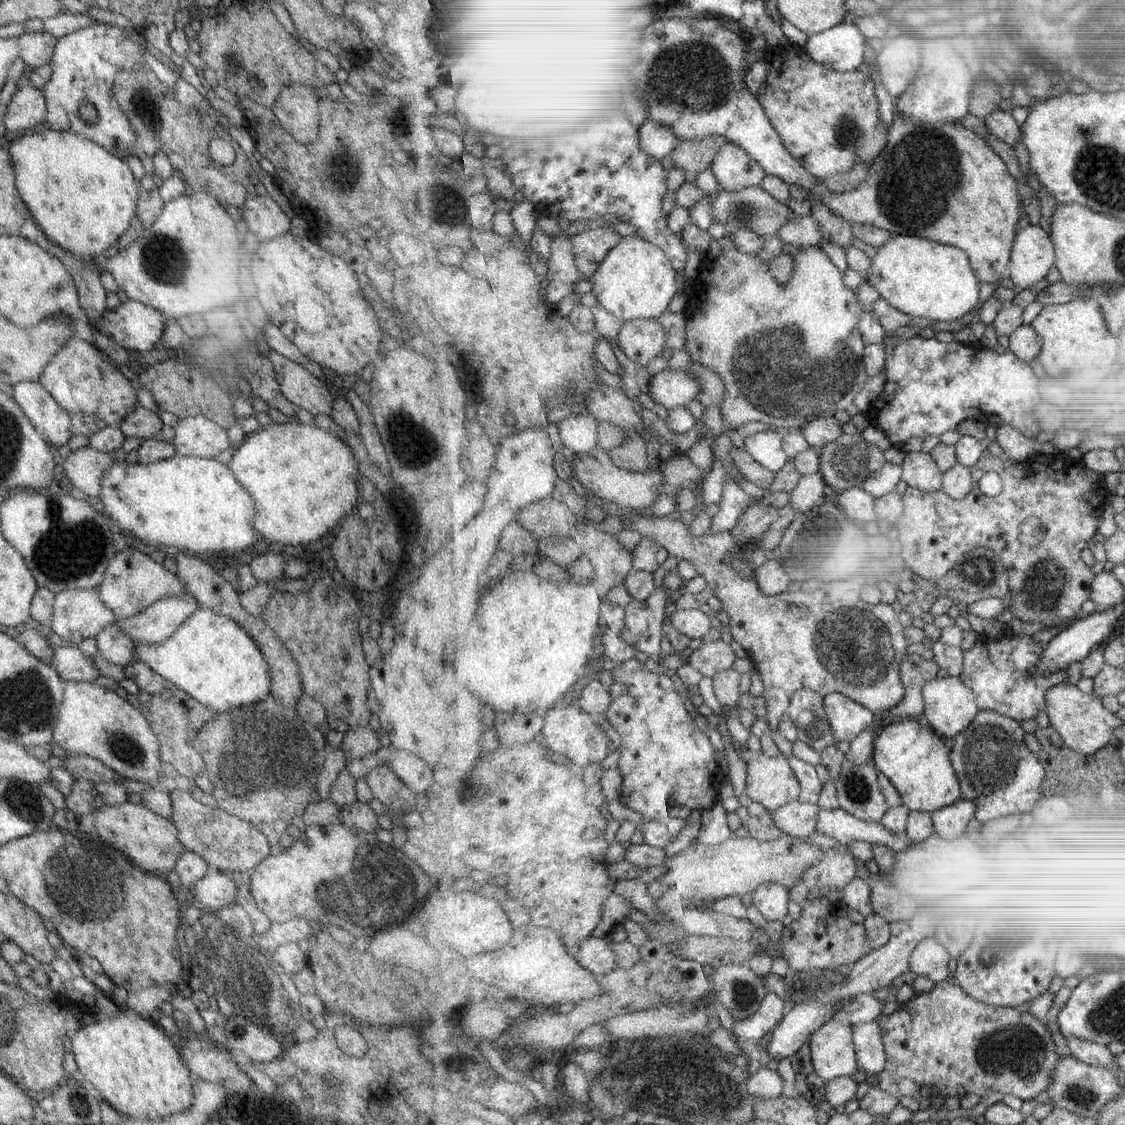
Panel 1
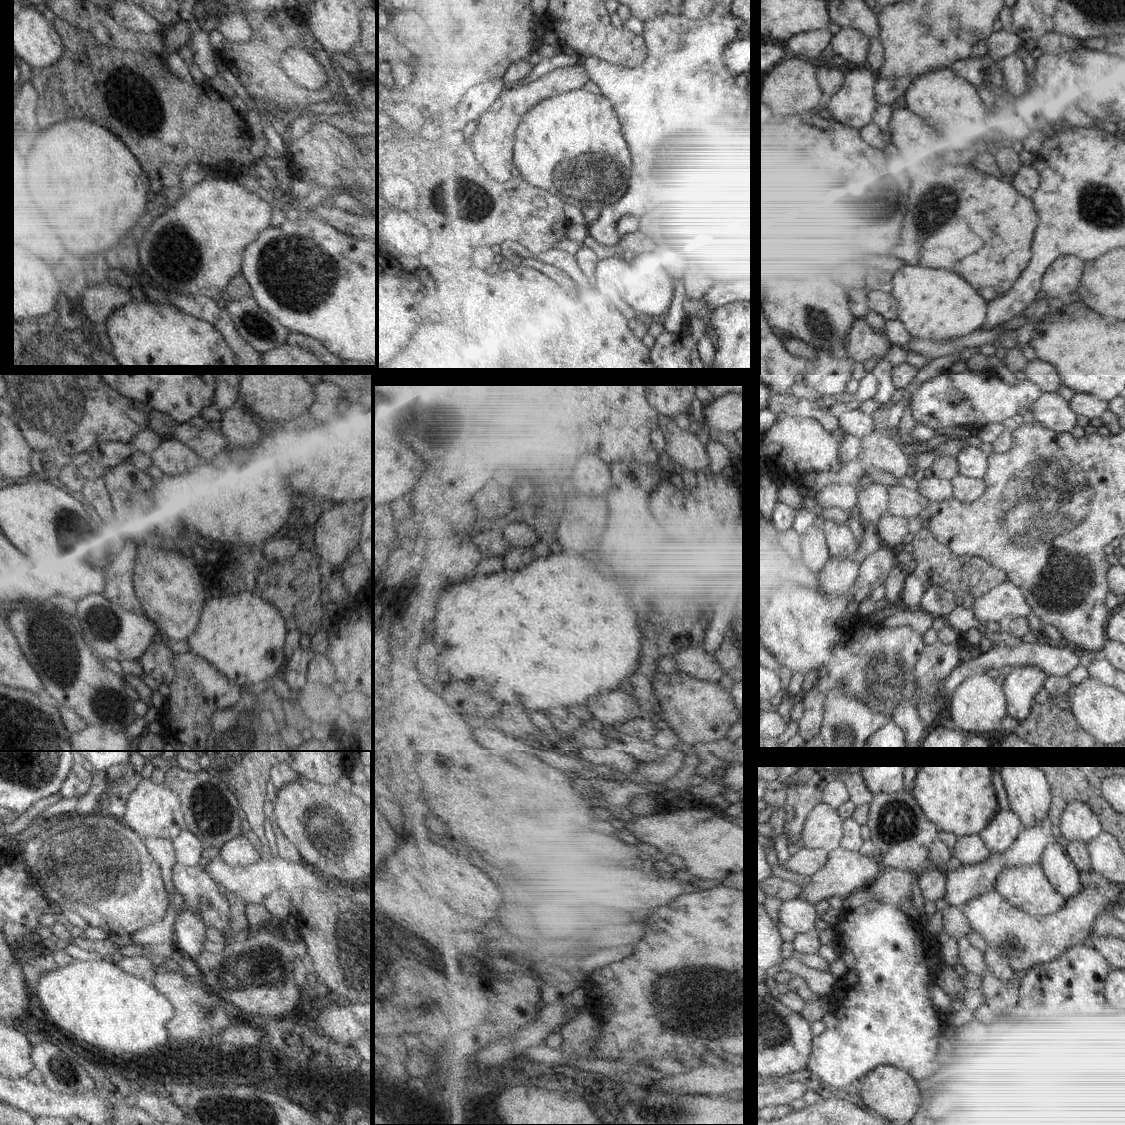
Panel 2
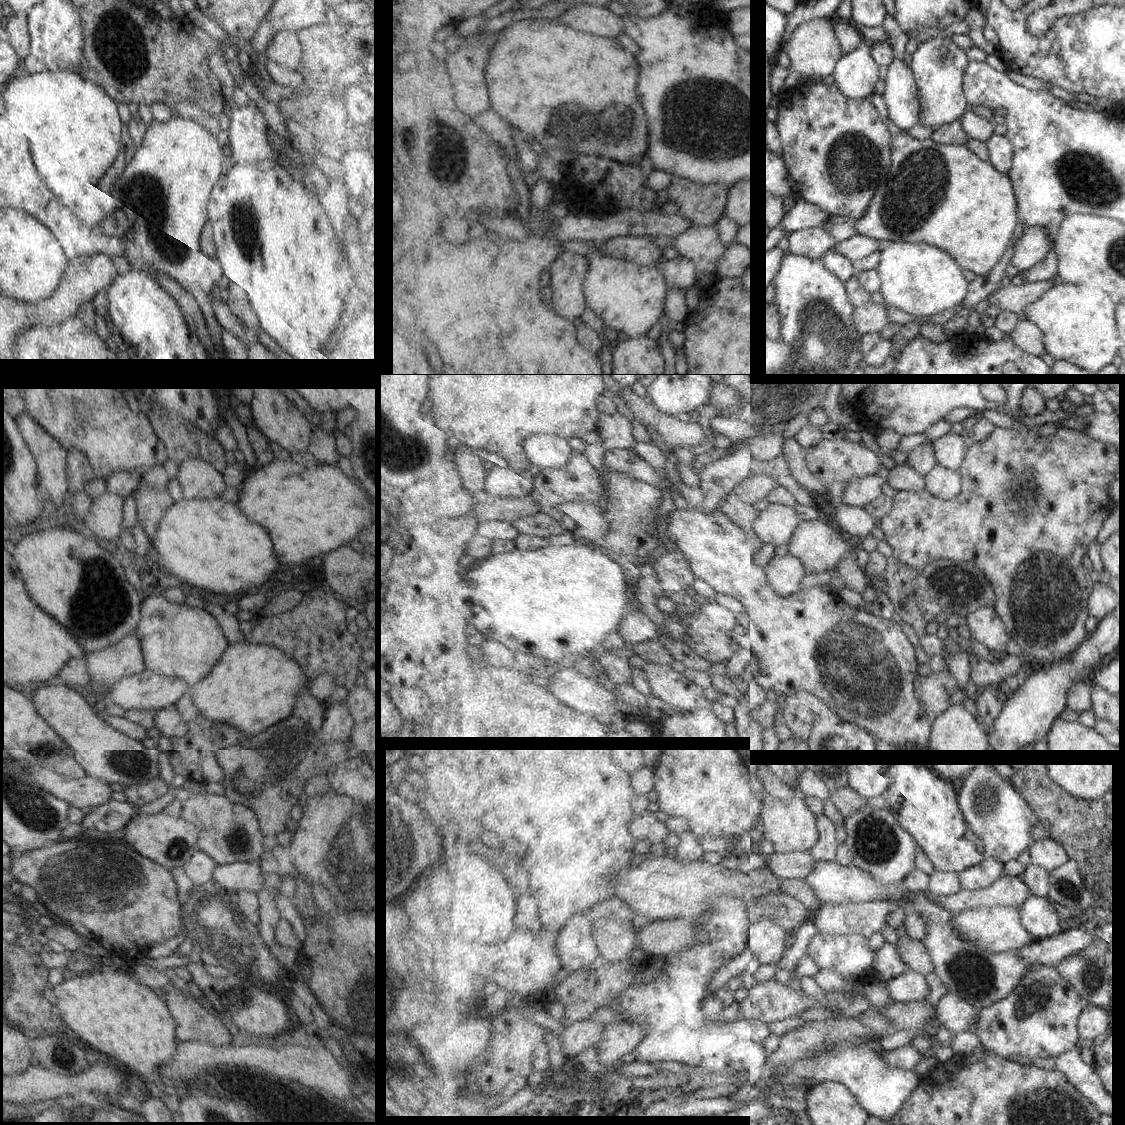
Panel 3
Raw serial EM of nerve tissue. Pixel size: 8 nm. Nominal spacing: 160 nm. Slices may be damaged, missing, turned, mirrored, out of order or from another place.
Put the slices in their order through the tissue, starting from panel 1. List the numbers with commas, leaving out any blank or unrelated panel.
1, 3, 2

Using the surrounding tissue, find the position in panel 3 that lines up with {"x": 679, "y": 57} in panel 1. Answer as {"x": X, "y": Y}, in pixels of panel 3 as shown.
{"x": 704, "y": 91}

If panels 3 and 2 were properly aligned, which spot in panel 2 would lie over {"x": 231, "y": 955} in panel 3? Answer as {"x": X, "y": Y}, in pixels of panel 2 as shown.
{"x": 231, "y": 936}

